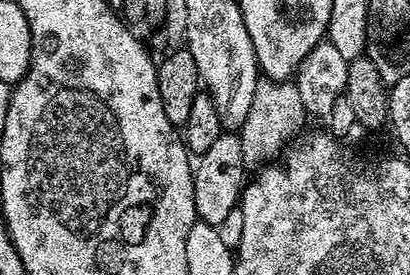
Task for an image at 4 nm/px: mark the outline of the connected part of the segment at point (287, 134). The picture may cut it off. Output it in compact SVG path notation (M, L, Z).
M259 77L256 96L252 96L252 108L248 108L248 120L244 120L240 131L247 167L258 168L275 159L287 143L305 127L302 125L306 121L308 115L293 81L276 82L273 78Z

